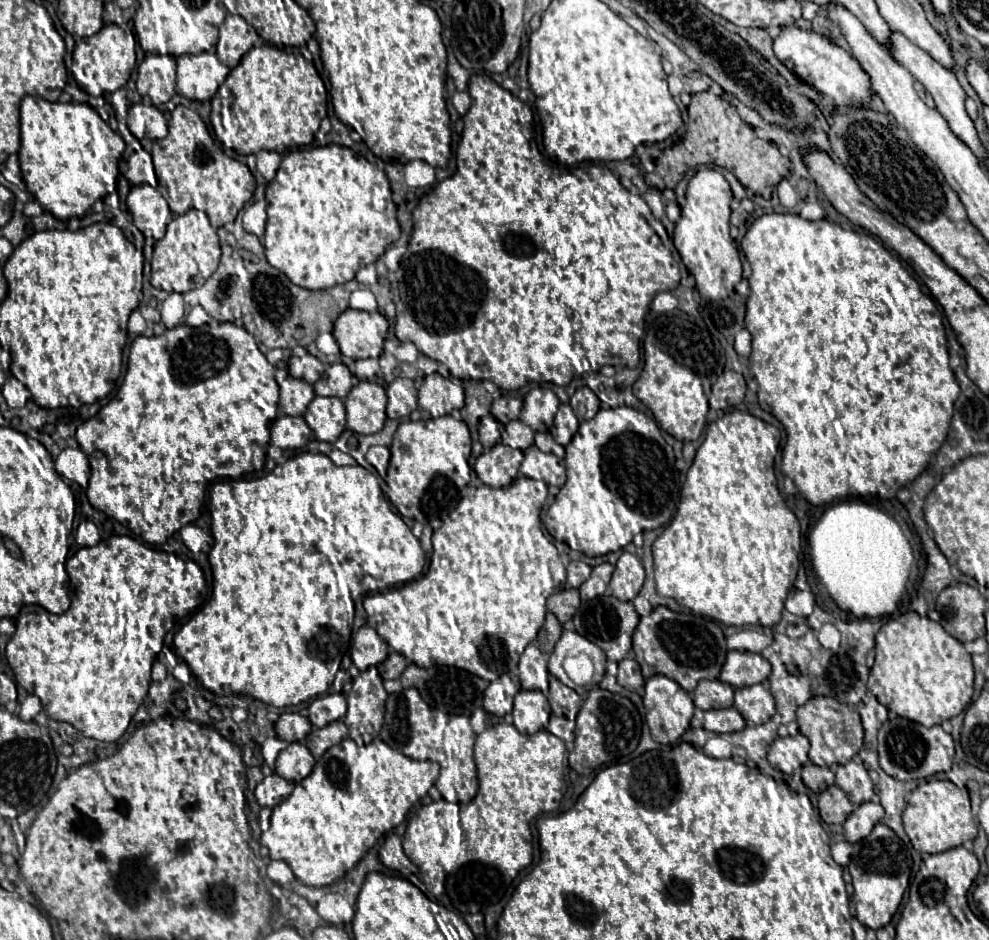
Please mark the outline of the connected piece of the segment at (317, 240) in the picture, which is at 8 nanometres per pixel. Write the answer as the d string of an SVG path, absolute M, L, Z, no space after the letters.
M339 144L300 148L285 154L277 176L267 186L266 202L267 230L263 246L267 260L273 268L285 272L293 284L309 290L323 290L353 280L357 270L373 264L401 232L397 206L391 200L391 188L385 172L367 162L361 154L355 154Z

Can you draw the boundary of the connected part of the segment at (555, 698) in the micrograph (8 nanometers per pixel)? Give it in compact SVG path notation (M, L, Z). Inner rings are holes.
M549 676L548 700L555 716L565 716L569 720L575 720L581 708L581 696L573 688L561 684L555 676Z

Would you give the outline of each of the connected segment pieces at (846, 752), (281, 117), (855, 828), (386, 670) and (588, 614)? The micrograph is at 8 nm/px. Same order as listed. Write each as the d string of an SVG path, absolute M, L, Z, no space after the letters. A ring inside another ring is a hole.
M813 696L803 706L797 708L799 732L809 738L809 758L817 766L835 766L847 764L863 744L863 726L859 712L833 696Z
M263 44L263 46L255 46L255 48L251 48L251 50L243 56L243 60L239 62L239 66L233 68L233 70L229 72L229 76L227 76L227 80L223 82L223 86L219 88L219 92L211 98L211 108L213 108L213 110L211 110L211 124L213 124L215 136L223 142L223 146L235 150L237 154L257 154L257 152L261 152L261 150L275 150L275 152L283 154L285 150L289 150L289 148L293 148L293 146L305 146L305 144L311 144L313 134L319 130L319 122L327 116L327 97L328 93L325 85L312 62L307 61L300 54L291 53L288 55L285 50L281 50L281 48L277 48L277 46Z
M863 802L859 804L843 824L843 834L849 842L859 842L865 838L871 828L883 818L883 806L879 802Z
M391 652L387 656L387 660L383 664L379 664L377 668L379 668L379 674L381 674L383 680L395 680L395 678L399 678L403 674L403 670L407 668L407 664L409 662L407 662L407 658L403 654Z
M611 594L599 596L591 602L583 602L579 612L573 616L575 630L581 636L587 636L587 640L591 640L593 644L599 644L599 648L603 648L607 660L611 662L621 662L631 650L631 636L633 630L637 628L637 622L639 622L639 614L635 612L633 602L621 602Z

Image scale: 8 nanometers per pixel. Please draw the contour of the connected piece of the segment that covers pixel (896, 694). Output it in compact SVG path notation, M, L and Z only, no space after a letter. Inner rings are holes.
M905 612L897 620L889 620L875 636L875 664L869 674L867 688L875 698L901 718L919 722L923 726L935 726L965 710L973 696L973 662L965 646L947 634L939 622L921 618L917 612Z

